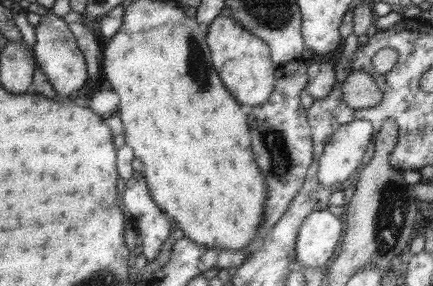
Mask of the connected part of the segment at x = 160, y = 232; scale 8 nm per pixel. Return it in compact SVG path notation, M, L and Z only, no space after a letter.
M136 171L133 178L125 183L124 194L125 208L131 215L134 228L142 236L144 254L149 262L153 262L159 258L176 225L151 196L144 171Z

